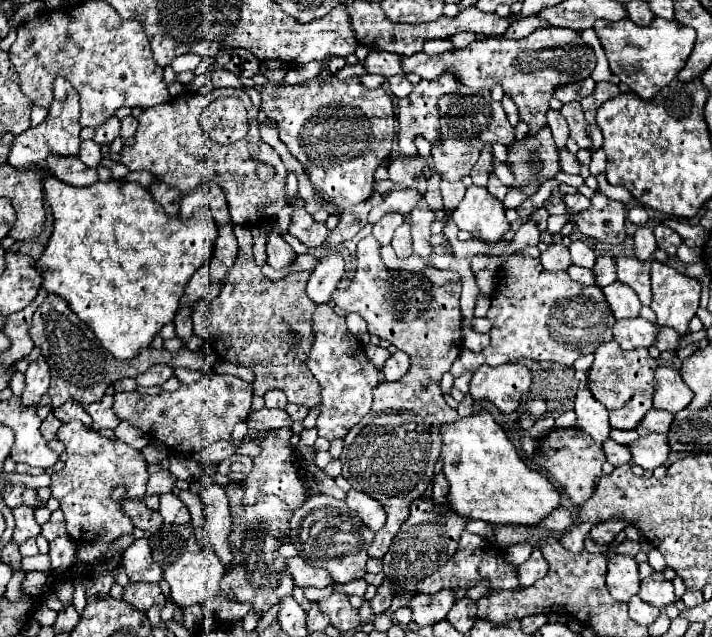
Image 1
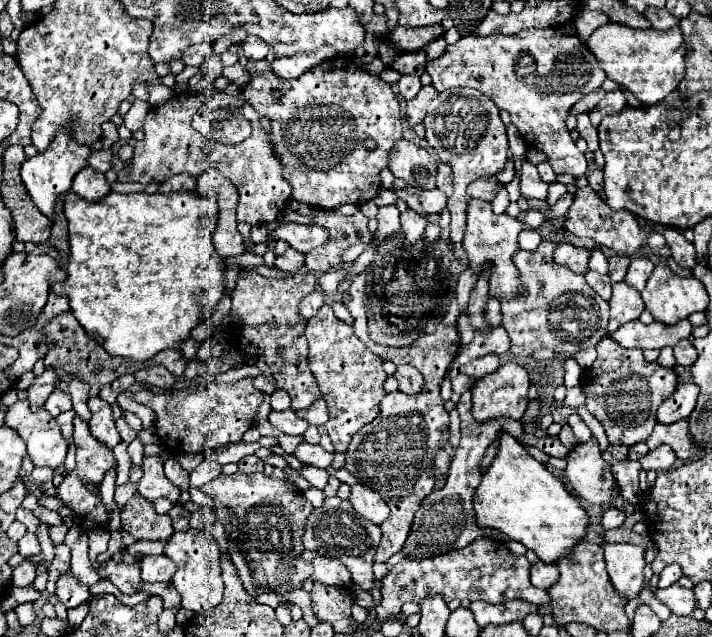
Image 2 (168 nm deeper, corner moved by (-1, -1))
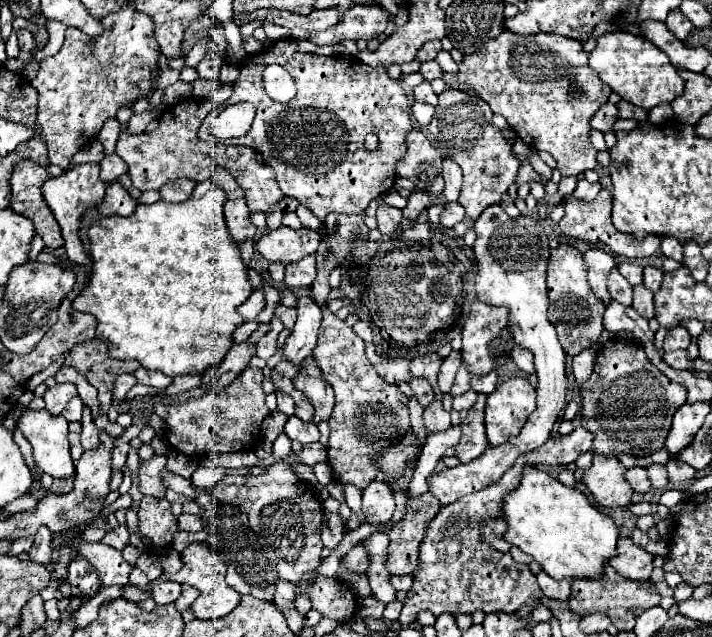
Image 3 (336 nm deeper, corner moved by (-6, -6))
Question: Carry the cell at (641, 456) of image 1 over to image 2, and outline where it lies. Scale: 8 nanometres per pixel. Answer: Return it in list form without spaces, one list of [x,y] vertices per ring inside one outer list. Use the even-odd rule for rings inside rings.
[[[666,444],[650,450],[646,456],[640,458],[640,464],[644,470],[656,470],[656,472],[664,472],[664,470],[672,468],[674,462],[676,462],[676,454]]]

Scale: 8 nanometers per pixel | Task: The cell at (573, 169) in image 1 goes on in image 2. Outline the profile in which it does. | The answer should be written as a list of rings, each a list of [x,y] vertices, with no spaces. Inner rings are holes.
[[[530,28],[522,30],[518,36],[462,36],[454,46],[446,46],[446,52],[440,58],[426,60],[426,72],[432,76],[432,84],[438,92],[454,86],[470,86],[490,96],[498,108],[510,112],[512,124],[518,128],[524,140],[548,156],[548,164],[556,174],[570,174],[576,178],[586,176],[586,158],[570,138],[570,130],[566,128],[566,114],[584,94],[602,86],[606,72],[598,66],[594,54],[584,42],[580,42],[576,34],[566,36],[554,28]]]

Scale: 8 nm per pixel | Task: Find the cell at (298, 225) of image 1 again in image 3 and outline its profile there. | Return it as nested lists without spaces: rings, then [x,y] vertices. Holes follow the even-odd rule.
[[[281,225],[275,231],[265,231],[263,237],[257,241],[257,251],[267,261],[279,261],[283,265],[315,253],[317,247],[319,247],[319,233],[305,227],[291,229]]]

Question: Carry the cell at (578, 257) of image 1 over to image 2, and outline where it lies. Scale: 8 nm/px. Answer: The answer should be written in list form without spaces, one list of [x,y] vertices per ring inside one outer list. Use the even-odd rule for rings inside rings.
[[[590,250],[590,262],[588,262],[590,270],[596,270],[600,274],[608,274],[608,264],[606,264],[606,256],[600,250]]]

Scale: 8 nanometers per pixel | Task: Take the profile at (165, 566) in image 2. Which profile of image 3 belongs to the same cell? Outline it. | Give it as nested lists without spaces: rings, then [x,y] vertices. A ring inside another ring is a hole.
[[[167,581],[167,583],[159,583],[153,587],[153,601],[157,605],[169,605],[169,603],[175,603],[181,595],[181,585],[175,583],[175,581]]]

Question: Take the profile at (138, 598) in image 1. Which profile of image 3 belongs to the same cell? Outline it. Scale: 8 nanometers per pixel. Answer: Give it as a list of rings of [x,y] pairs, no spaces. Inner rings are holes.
[[[77,533],[75,549],[85,557],[99,573],[103,585],[127,585],[131,565],[121,557],[121,551],[105,543],[87,543],[81,533]]]

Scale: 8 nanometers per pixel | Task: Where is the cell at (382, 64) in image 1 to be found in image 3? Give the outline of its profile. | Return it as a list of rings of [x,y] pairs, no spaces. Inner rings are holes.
[[[427,61],[427,63],[421,63],[419,73],[421,73],[427,81],[433,81],[433,79],[441,79],[445,71],[437,65],[437,61]]]

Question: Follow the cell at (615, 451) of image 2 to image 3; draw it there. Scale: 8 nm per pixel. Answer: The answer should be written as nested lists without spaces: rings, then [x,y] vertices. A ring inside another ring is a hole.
[[[633,467],[633,469],[627,469],[627,481],[629,481],[629,485],[633,487],[633,491],[637,491],[637,493],[641,493],[641,495],[645,495],[645,493],[649,493],[653,487],[651,487],[651,483],[649,483],[649,475],[647,475],[647,471],[643,469],[643,467]]]

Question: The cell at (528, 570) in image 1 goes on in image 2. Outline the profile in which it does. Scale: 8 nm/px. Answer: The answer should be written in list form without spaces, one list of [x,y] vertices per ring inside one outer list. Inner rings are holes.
[[[538,560],[536,564],[532,564],[530,568],[530,582],[536,586],[536,588],[550,588],[554,582],[558,580],[558,568],[556,564],[546,564],[542,560]]]

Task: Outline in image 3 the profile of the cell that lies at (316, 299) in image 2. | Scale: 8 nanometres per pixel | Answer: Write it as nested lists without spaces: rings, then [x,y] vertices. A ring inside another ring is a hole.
[[[301,295],[297,299],[297,321],[291,337],[281,347],[281,357],[291,361],[293,365],[299,365],[305,357],[309,357],[317,343],[319,325],[321,325],[319,305],[309,295]]]

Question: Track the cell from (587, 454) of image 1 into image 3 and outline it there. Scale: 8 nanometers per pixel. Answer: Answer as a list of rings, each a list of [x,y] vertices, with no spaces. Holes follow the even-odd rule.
[[[593,457],[593,465],[583,475],[583,483],[601,507],[617,509],[631,503],[633,489],[627,483],[623,471],[625,467],[619,463],[617,457]]]

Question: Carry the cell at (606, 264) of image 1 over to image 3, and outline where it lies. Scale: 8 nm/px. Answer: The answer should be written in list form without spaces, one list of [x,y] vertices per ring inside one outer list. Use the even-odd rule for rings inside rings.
[[[623,261],[619,263],[619,271],[625,275],[625,279],[631,283],[631,285],[639,285],[643,283],[643,267],[637,265],[637,263],[631,263],[631,261]]]

